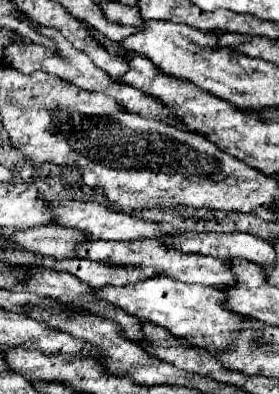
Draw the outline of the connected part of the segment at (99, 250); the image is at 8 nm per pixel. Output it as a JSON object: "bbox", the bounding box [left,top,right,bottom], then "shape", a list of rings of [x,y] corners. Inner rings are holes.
{"bbox":[74,239,234,287],"shape":[[[132,239],[132,241],[84,241],[74,251],[78,257],[92,259],[106,265],[118,267],[158,267],[158,271],[166,277],[180,279],[182,283],[198,283],[210,287],[228,287],[234,283],[234,275],[230,273],[230,265],[222,259],[208,257],[208,255],[194,255],[182,253],[178,249],[166,247],[162,241],[156,239]]]}

